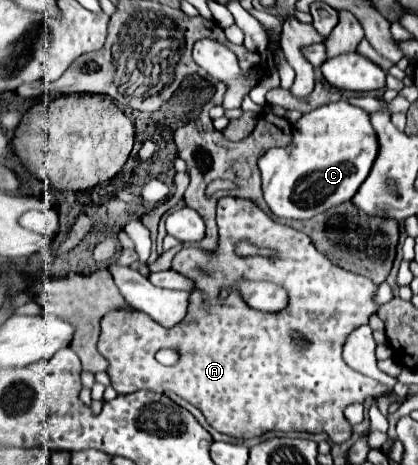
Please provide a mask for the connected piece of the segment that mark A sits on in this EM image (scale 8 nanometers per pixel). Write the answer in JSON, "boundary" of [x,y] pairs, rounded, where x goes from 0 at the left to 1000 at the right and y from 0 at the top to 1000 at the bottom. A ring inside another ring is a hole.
{"boundary":[[[529,422],[529,426],[524,426],[524,439],[519,439],[519,477],[524,477],[524,533],[519,533],[514,546],[490,546],[490,542],[476,538],[476,533],[438,533],[438,538],[428,538],[428,542],[419,546],[419,555],[414,555],[414,576],[419,576],[423,585],[443,589],[447,598],[457,598],[464,611],[464,624],[457,630],[457,654],[452,654],[452,671],[447,671],[447,680],[443,680],[419,705],[395,705],[395,701],[385,701],[380,692],[371,692],[366,684],[352,684],[352,675],[342,675],[342,671],[275,667],[275,671],[261,671],[261,675],[246,684],[246,692],[242,692],[242,727],[237,727],[237,761],[261,778],[256,804],[261,804],[261,813],[266,813],[266,830],[275,834],[280,847],[309,847],[309,843],[323,843],[323,839],[337,839],[337,834],[342,834],[342,839],[366,839],[366,843],[419,843],[423,852],[433,852],[433,856],[443,856],[447,865],[457,865],[462,873],[471,873],[471,877],[490,890],[495,908],[500,908],[514,925],[524,925],[524,929],[533,929],[533,933],[548,933],[548,938],[562,938],[562,942],[610,942],[610,938],[624,938],[624,933],[639,929],[639,925],[677,925],[677,929],[701,929],[701,925],[711,929],[711,925],[715,925],[715,929],[744,929],[744,933],[782,929],[787,942],[792,942],[792,951],[806,951],[806,955],[835,946],[835,938],[840,938],[840,916],[835,916],[835,908],[830,908],[825,895],[821,895],[821,877],[835,873],[835,869],[844,869],[844,865],[868,865],[878,852],[902,856],[902,852],[931,843],[931,839],[926,839],[921,830],[911,830],[907,822],[897,822],[897,817],[888,817],[888,813],[878,813],[878,809],[868,809],[868,804],[854,804],[854,800],[849,800],[844,791],[835,791],[835,787],[825,783],[825,774],[816,770],[816,753],[821,753],[821,735],[825,735],[830,718],[835,718],[849,701],[873,697],[873,692],[883,688],[883,680],[902,667],[897,654],[892,654],[892,624],[897,624],[897,611],[892,611],[878,594],[840,589],[835,581],[821,581],[816,572],[801,572],[778,546],[768,546],[768,542],[754,533],[754,525],[744,520],[744,512],[739,512],[734,503],[725,503],[725,499],[715,499],[715,495],[701,495],[696,486],[653,477],[629,452],[620,452],[620,447],[615,447],[605,434],[596,434],[596,430],[562,426],[562,422]],[[577,516],[596,516],[596,520],[600,520],[605,529],[615,529],[615,533],[658,533],[658,538],[667,542],[667,551],[663,551],[658,559],[644,559],[644,555],[629,555],[629,551],[567,551],[567,546],[562,546],[562,525],[577,520]],[[574,600],[600,604],[632,602],[672,611],[672,615],[687,624],[687,632],[691,632],[687,658],[682,658],[677,667],[667,667],[667,675],[629,675],[629,671],[620,671],[620,667],[600,667],[600,662],[591,658],[591,649],[581,649],[581,641],[577,641],[574,632],[560,628],[555,619],[560,606]],[[531,622],[548,626],[548,634],[538,643],[524,639],[524,630]],[[711,701],[715,701],[715,714],[730,718],[730,723],[744,731],[744,744],[739,744],[739,748],[711,748],[711,744],[701,740],[696,714],[701,714]],[[380,748],[414,748],[414,753],[423,753],[423,761],[428,761],[423,783],[414,783],[414,787],[385,787],[385,783],[371,774],[371,757],[376,757]]]}

